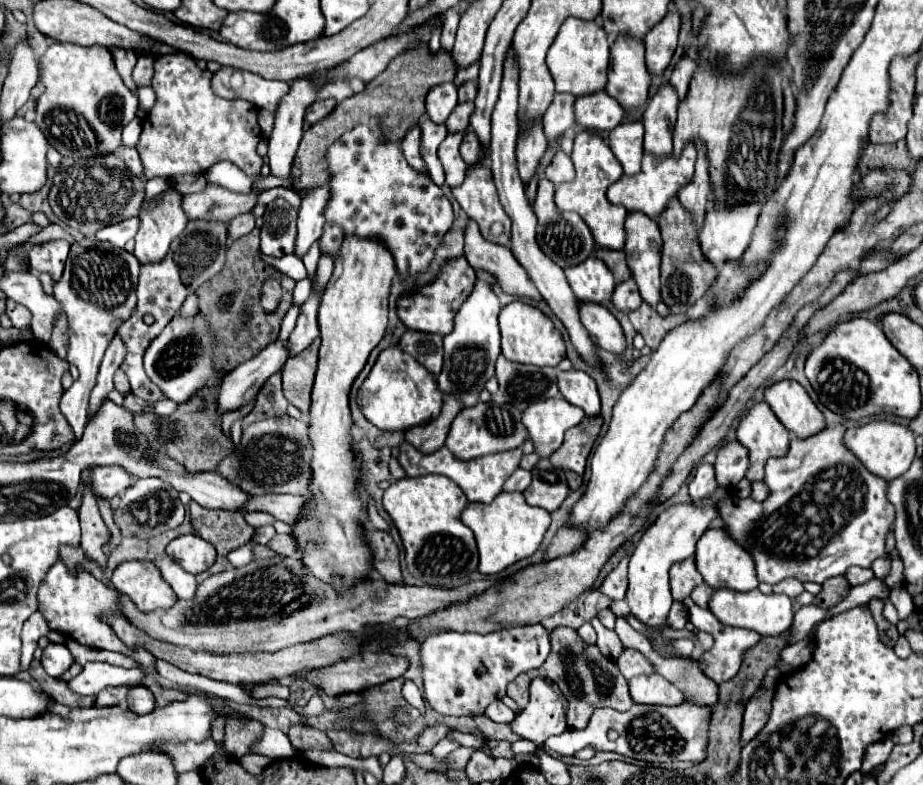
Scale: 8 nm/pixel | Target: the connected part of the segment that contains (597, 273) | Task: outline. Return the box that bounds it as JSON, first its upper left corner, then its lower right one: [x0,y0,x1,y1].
[566,257,614,303]

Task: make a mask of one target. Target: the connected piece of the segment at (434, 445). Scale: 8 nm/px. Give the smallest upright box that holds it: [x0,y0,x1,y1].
[404,395,462,453]

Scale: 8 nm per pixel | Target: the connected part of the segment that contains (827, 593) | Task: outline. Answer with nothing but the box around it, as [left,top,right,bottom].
[818,575,852,607]

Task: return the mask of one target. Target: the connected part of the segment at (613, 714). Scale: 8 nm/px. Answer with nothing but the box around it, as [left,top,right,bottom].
[544,703,712,763]

